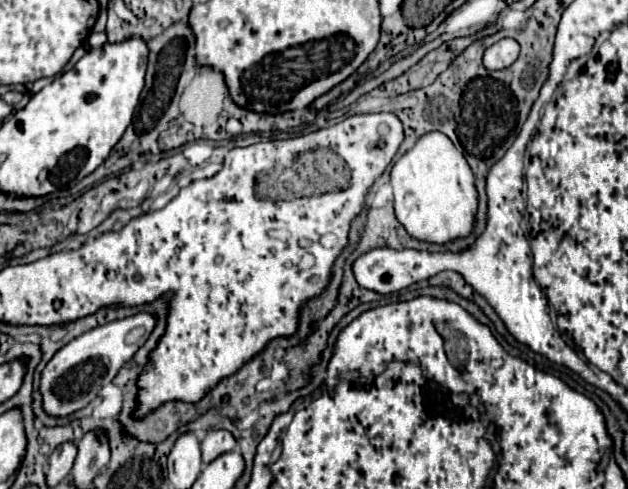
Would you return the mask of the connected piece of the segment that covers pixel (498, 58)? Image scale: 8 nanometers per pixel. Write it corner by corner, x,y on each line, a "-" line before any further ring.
501,39
491,45
483,55
483,65
489,71
507,69
519,57
519,43
515,39

